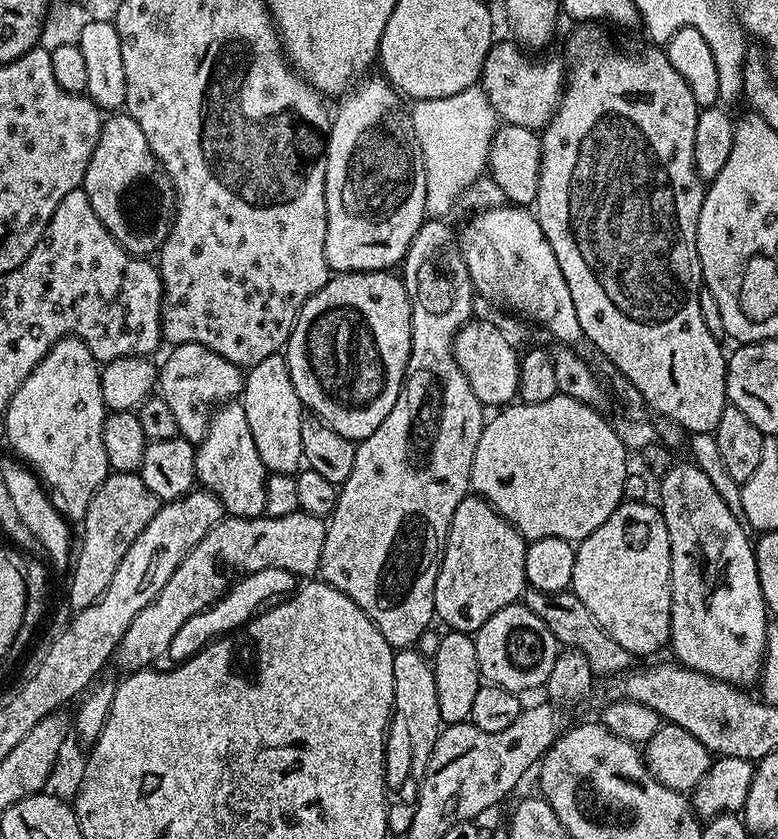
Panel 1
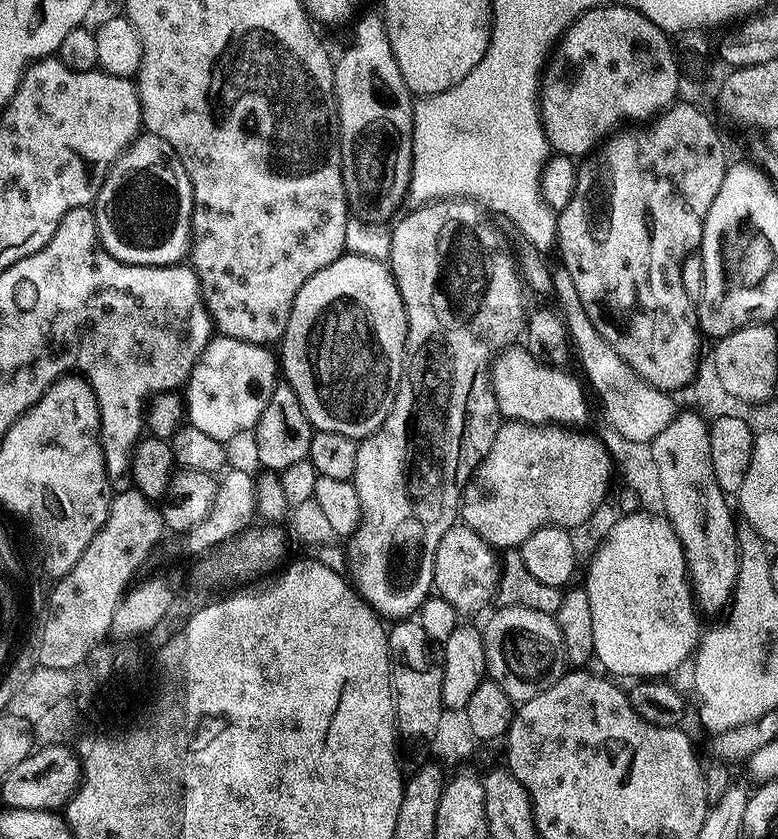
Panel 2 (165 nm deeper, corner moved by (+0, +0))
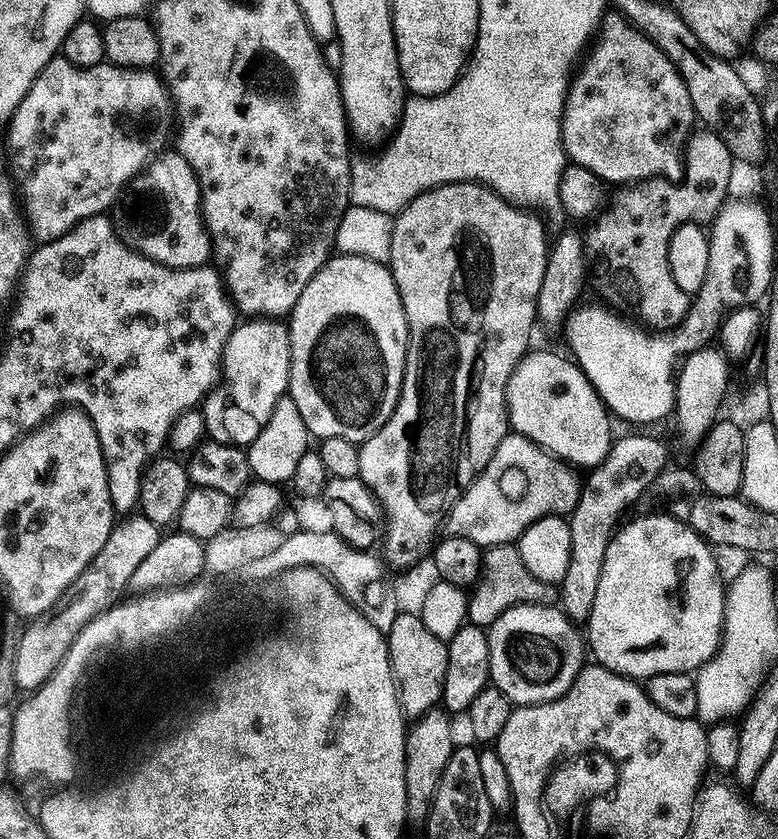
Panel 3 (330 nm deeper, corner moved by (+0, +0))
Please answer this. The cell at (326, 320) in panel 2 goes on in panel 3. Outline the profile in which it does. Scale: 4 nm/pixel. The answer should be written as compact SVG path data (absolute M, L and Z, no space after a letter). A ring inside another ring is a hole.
M333 255L306 282L287 325L292 351L287 395L298 406L309 433L320 440L346 438L357 442L374 435L398 402L408 353L408 323L391 267L361 256Z

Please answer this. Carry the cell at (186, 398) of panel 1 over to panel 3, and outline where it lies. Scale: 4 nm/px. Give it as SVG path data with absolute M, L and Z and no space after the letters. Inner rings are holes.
M248 318L237 323L224 347L222 383L202 401L205 433L219 444L252 444L278 398L288 391L291 357L288 325L283 319Z

